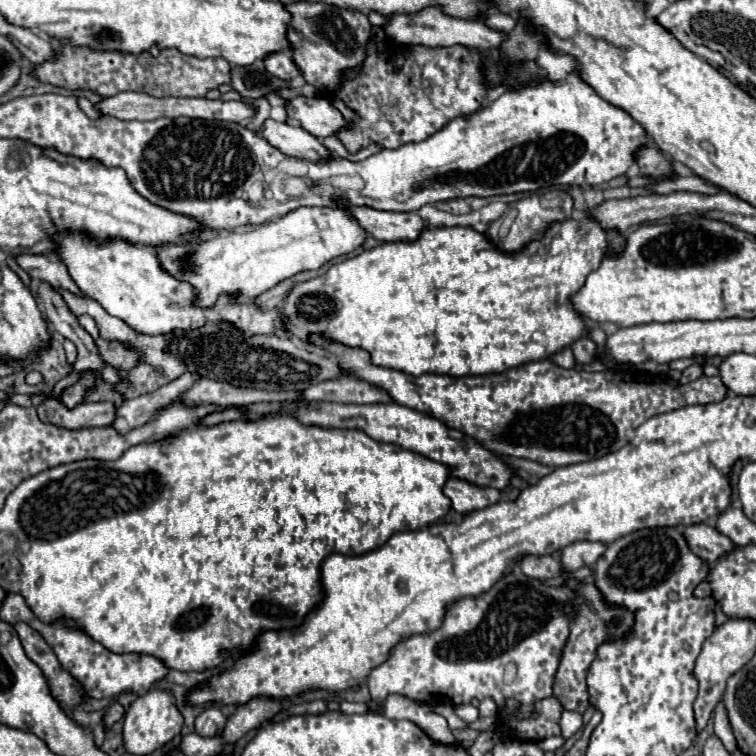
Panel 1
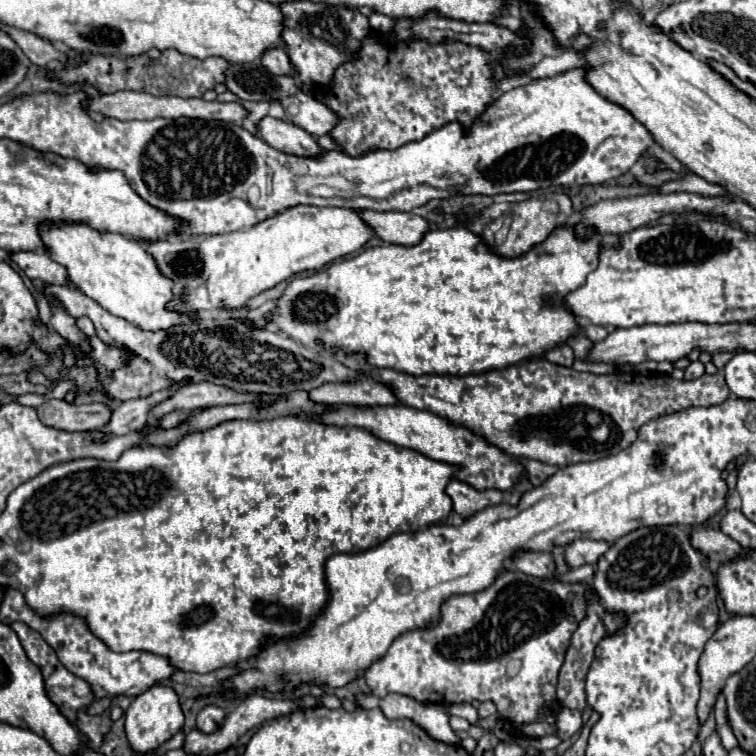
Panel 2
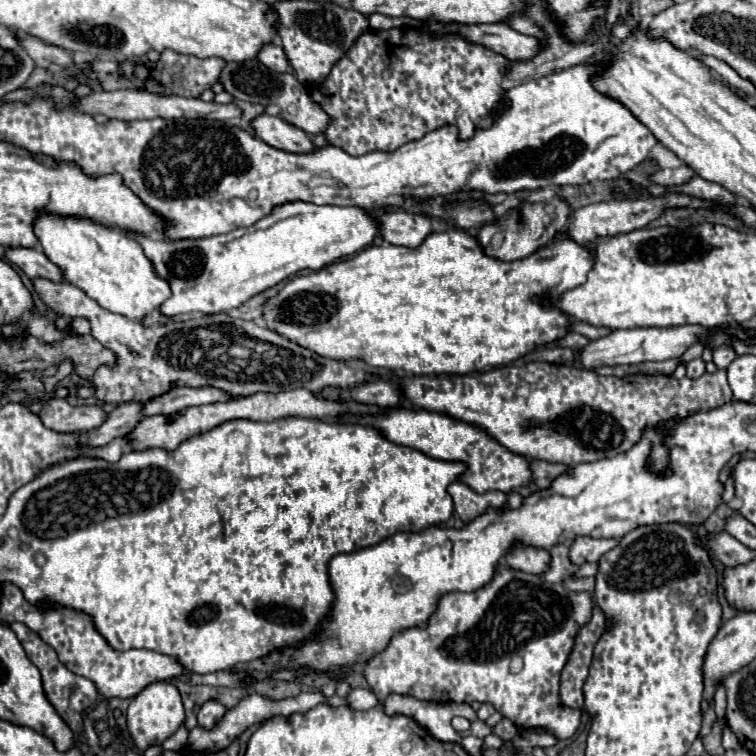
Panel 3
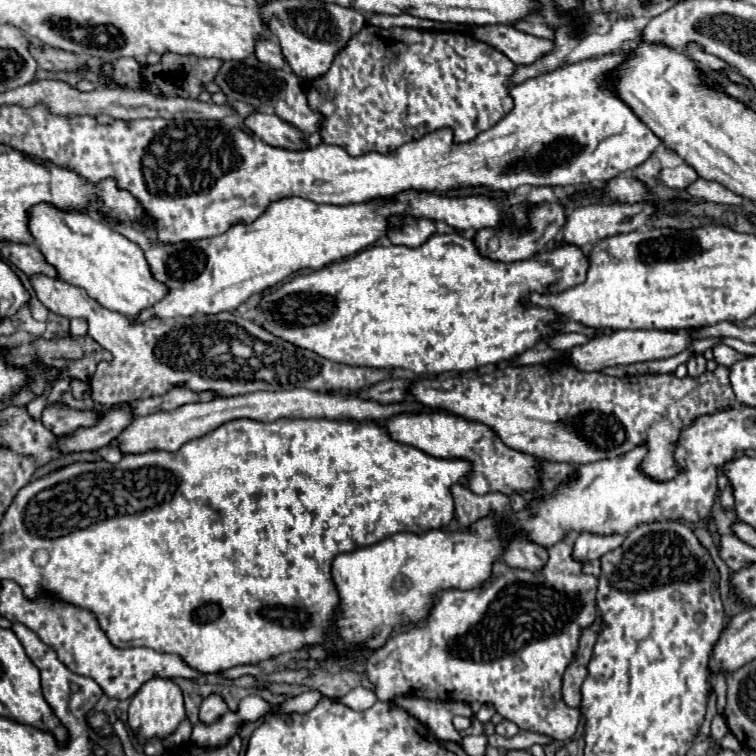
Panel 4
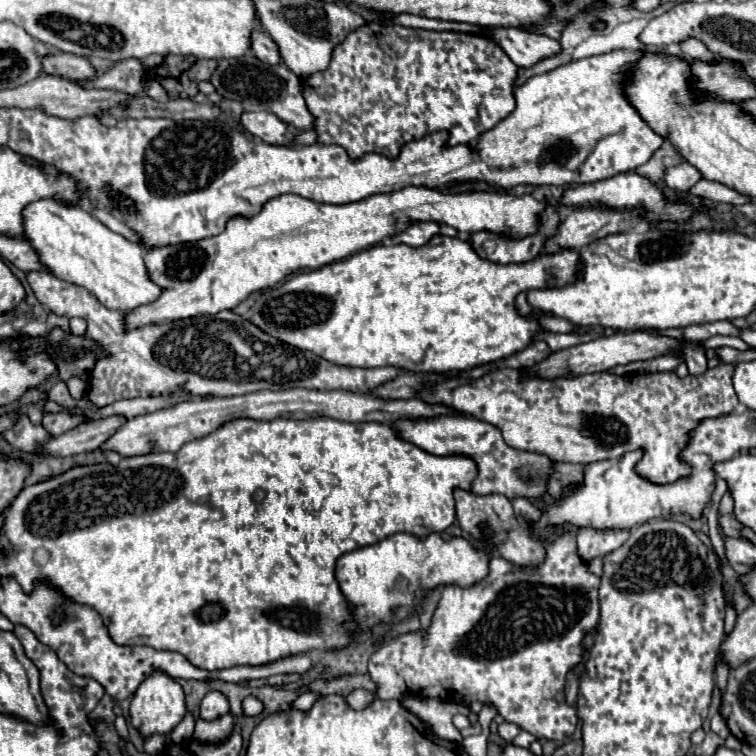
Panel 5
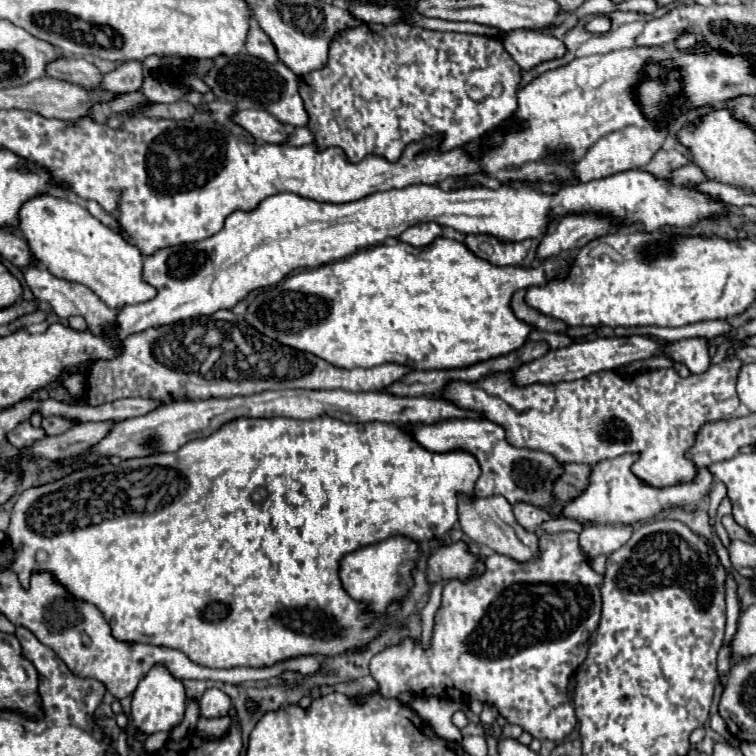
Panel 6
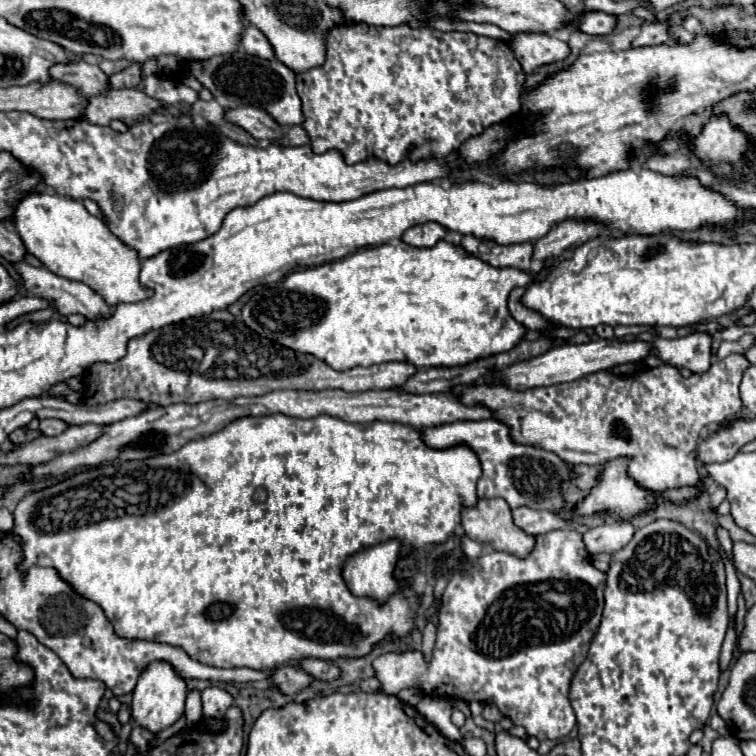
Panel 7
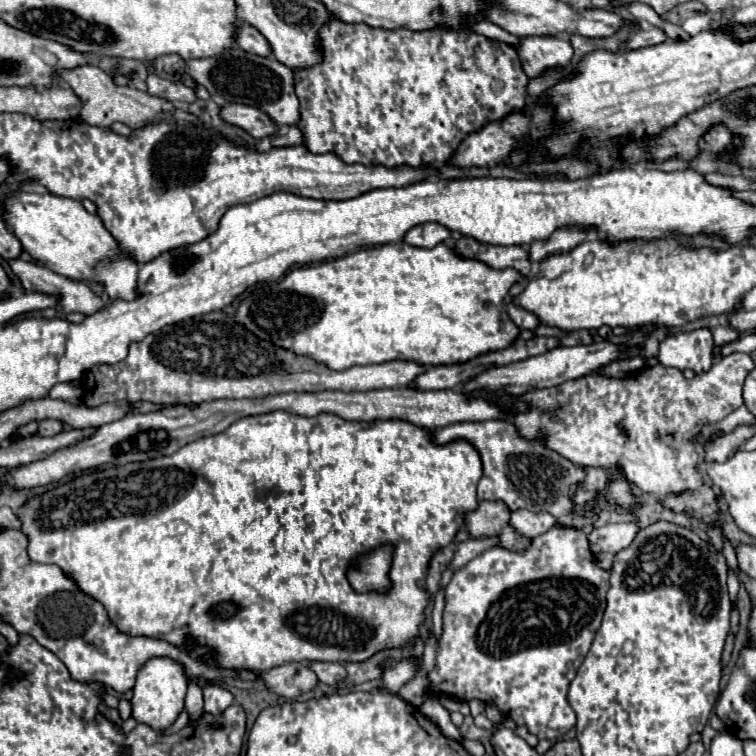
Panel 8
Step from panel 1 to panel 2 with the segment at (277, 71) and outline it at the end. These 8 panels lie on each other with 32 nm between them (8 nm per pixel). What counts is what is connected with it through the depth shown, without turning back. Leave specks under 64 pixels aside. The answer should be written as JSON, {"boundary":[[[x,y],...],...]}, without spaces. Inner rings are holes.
{"boundary":[[[268,48],[268,52],[264,52],[262,56],[262,64],[272,72],[272,74],[294,74],[294,68],[290,64],[288,54],[284,52],[284,48]]]}

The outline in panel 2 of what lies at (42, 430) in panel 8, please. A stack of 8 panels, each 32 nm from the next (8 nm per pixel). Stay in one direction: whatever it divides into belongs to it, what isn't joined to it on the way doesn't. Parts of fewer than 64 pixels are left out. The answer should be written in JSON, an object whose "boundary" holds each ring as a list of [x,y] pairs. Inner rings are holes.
{"boundary":[[[46,400],[38,408],[40,420],[64,432],[94,432],[110,420],[106,404],[68,404],[66,400]]]}

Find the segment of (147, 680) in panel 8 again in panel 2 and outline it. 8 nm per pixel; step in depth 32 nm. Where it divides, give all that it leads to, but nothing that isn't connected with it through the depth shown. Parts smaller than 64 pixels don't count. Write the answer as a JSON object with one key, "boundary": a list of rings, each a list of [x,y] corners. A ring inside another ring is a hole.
{"boundary":[[[154,684],[140,696],[136,696],[126,710],[126,736],[134,752],[146,754],[148,750],[158,748],[168,738],[172,738],[184,726],[184,712],[180,708],[180,698],[172,686]]]}

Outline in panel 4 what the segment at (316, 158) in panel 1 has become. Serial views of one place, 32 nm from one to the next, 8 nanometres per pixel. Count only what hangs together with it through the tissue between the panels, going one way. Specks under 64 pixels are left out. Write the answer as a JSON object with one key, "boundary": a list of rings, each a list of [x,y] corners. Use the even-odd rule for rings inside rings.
{"boundary":[[[254,112],[254,114],[246,116],[244,124],[252,130],[254,136],[258,136],[260,140],[264,140],[270,146],[288,148],[288,150],[296,150],[296,148],[306,146],[304,134],[298,128],[290,126],[288,122],[282,122],[276,114]]]}

